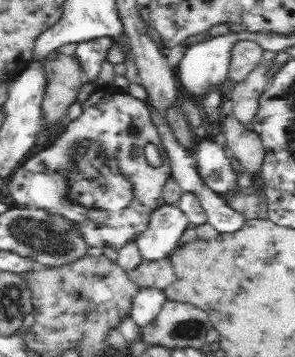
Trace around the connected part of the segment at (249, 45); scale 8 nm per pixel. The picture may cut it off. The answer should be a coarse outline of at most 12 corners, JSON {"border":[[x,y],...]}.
{"border":[[241,40],[231,49],[227,77],[243,83],[263,57],[257,41]]}

